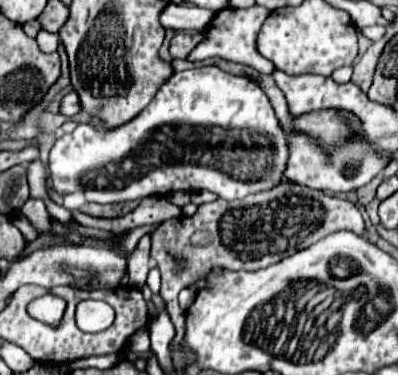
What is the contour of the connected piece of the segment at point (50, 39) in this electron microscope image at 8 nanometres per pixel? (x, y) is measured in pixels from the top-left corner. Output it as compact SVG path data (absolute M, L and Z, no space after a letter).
M40 29L40 33L38 33L36 39L38 39L40 49L44 49L46 53L56 51L56 49L58 49L58 43L60 43L58 35L56 35L56 33L50 33L50 31L46 31L46 29Z

